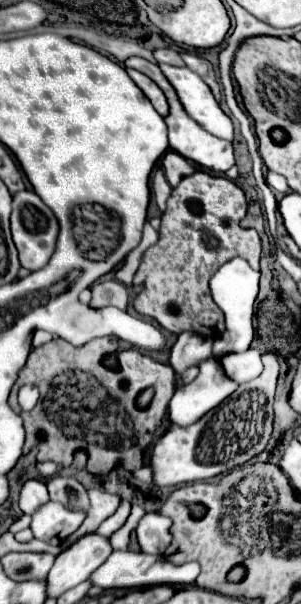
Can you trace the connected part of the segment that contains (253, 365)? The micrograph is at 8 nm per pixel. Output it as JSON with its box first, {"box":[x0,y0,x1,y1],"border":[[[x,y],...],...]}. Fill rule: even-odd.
{"box":[221,350,263,384],"border":[[[245,350],[241,354],[227,354],[221,358],[221,364],[227,372],[227,376],[239,384],[249,382],[253,378],[257,378],[263,372],[263,362],[261,362],[261,354],[259,350]]]}

